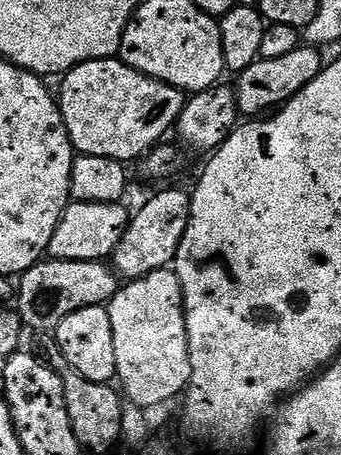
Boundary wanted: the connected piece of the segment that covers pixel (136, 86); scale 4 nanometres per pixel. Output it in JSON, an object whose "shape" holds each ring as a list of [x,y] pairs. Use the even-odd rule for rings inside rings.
{"shape":[[[118,57],[102,58],[75,66],[62,75],[61,82],[63,87],[57,90],[57,101],[63,113],[63,123],[71,137],[71,145],[79,154],[105,156],[124,164],[131,164],[134,158],[142,159],[160,145],[166,139],[163,137],[170,130],[172,133],[178,123],[185,103],[184,91],[129,68]]]}

